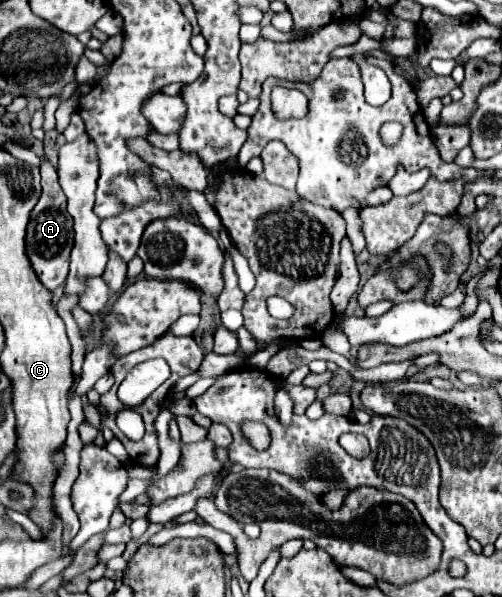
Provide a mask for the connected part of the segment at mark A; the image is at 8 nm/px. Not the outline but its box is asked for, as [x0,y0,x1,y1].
[26,158,74,290]

